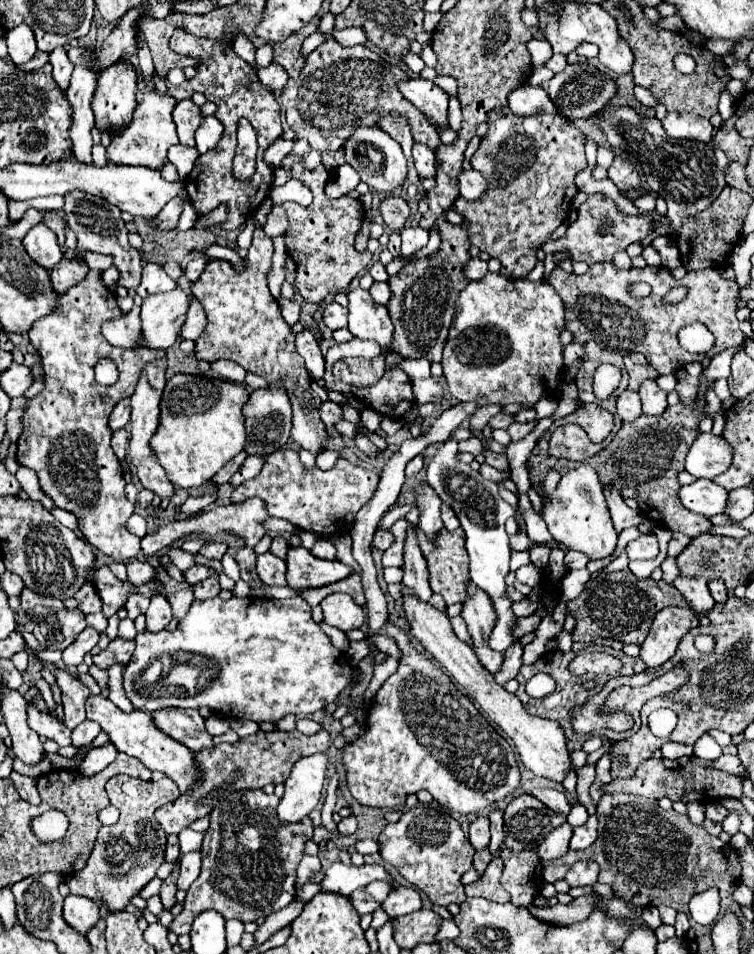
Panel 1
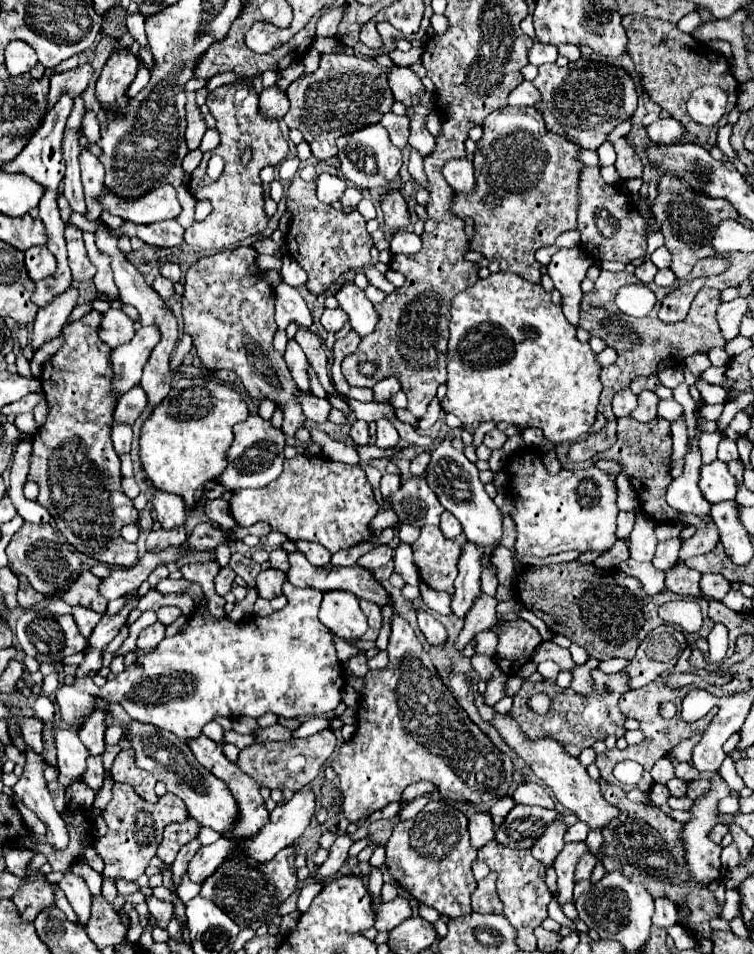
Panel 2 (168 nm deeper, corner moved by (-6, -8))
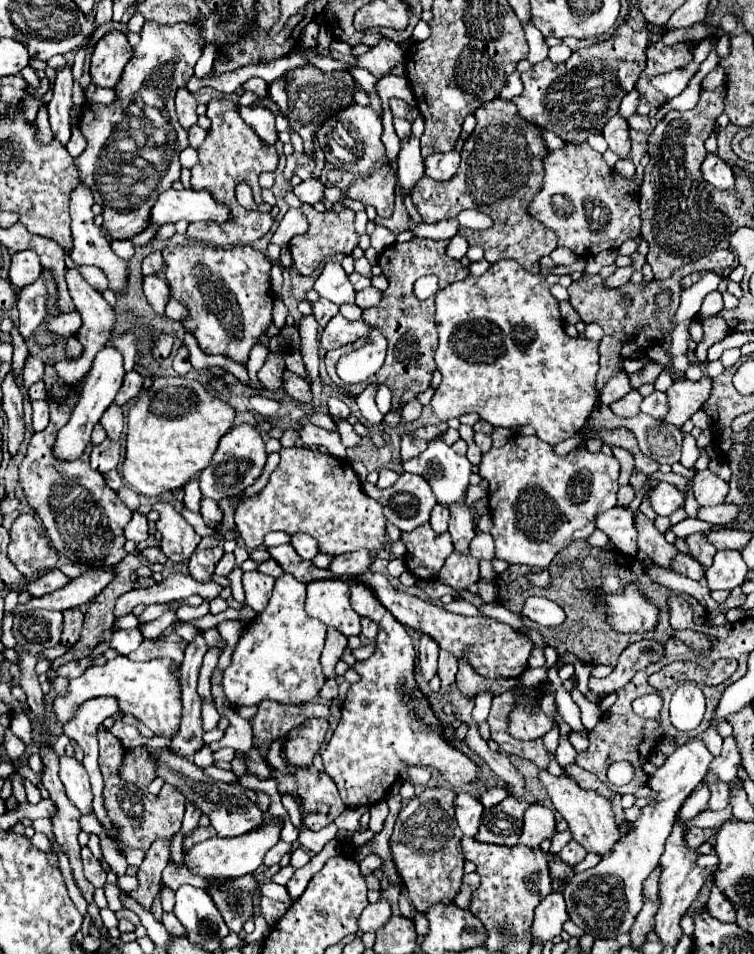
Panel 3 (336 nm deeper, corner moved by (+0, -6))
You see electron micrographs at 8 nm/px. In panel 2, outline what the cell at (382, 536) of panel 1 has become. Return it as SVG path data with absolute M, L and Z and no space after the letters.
M380 545L380 547L374 547L370 553L362 555L358 559L358 565L368 571L374 571L374 569L386 565L388 561L392 561L392 557L394 557L394 549L390 545Z

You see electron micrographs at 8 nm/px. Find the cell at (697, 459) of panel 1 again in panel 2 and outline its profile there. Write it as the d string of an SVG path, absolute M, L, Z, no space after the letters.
M716 459L708 465L702 465L698 485L702 489L702 495L710 503L730 501L736 497L736 479L728 471L728 465L720 459Z

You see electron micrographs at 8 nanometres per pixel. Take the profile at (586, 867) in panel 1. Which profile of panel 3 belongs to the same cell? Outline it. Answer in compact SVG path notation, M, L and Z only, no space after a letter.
M570 841L562 851L560 851L560 857L562 861L566 861L570 867L574 867L576 863L580 863L584 857L586 857L586 849L578 843L578 841Z

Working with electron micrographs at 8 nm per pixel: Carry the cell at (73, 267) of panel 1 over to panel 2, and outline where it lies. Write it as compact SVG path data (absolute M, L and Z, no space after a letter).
M70 285L64 293L56 295L46 307L38 311L38 319L32 325L34 351L58 335L62 325L68 321L72 309L76 307L76 301L78 301L78 289Z

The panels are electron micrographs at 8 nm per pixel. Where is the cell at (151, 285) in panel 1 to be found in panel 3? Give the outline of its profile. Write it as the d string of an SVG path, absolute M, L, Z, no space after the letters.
M152 275L152 277L144 277L144 295L148 299L148 303L152 305L152 309L158 315L164 315L164 307L170 299L170 289L166 285L164 279Z

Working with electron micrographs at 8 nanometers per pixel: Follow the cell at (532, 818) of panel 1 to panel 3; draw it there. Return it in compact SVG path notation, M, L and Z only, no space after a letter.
M506 797L498 805L484 809L478 833L474 835L476 841L494 843L494 845L518 845L520 825L524 817L524 805L528 801Z

